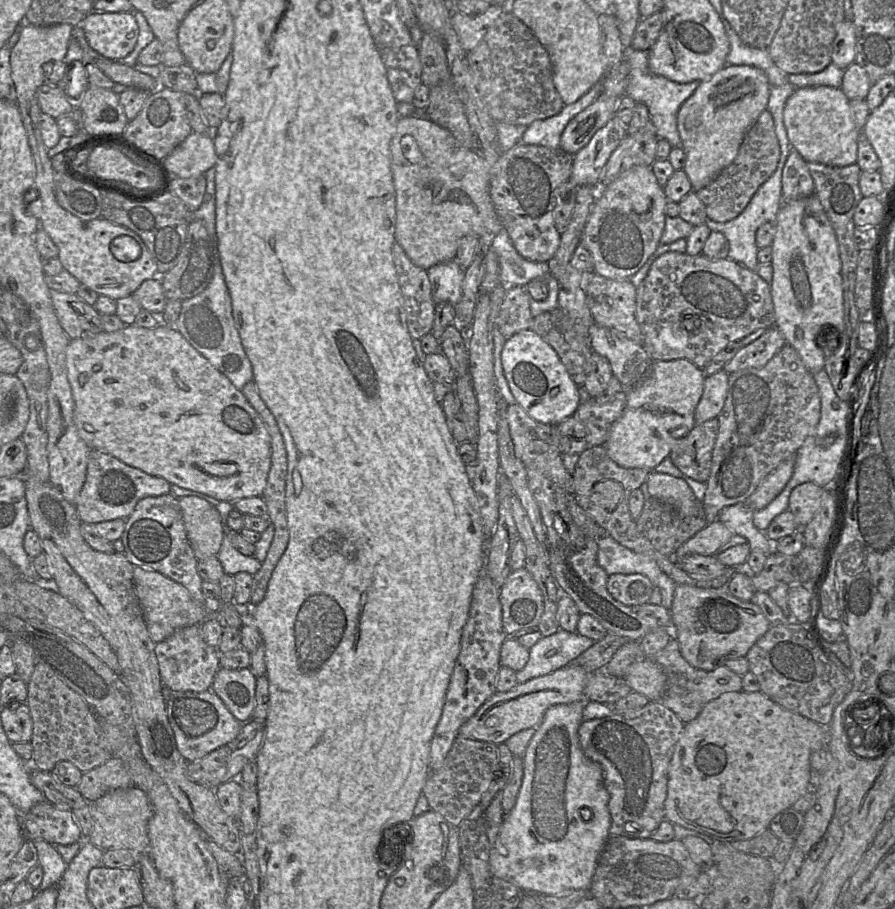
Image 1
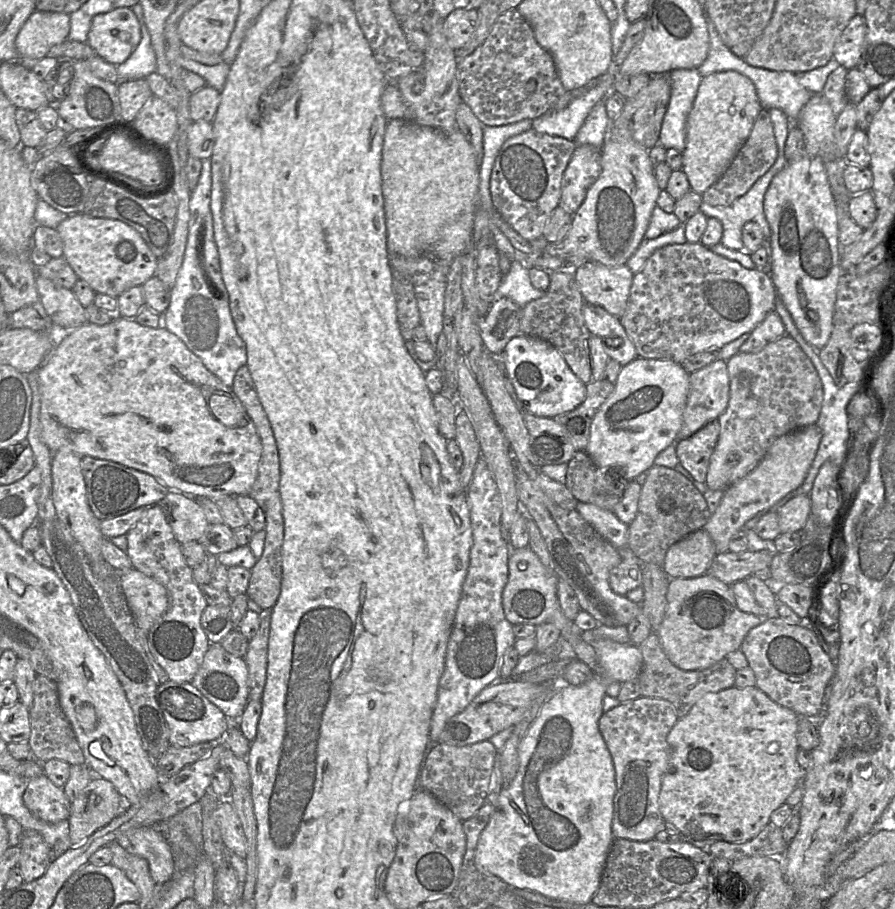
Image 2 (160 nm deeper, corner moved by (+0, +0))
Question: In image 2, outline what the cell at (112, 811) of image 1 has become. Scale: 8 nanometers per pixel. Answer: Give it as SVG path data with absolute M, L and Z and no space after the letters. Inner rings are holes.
M103 778L91 779L85 788L80 792L78 797L70 803L70 816L69 816L69 840L70 848L80 846L89 836L97 830L103 828L112 819L114 819L124 809L124 803L129 802L123 798L114 785Z

